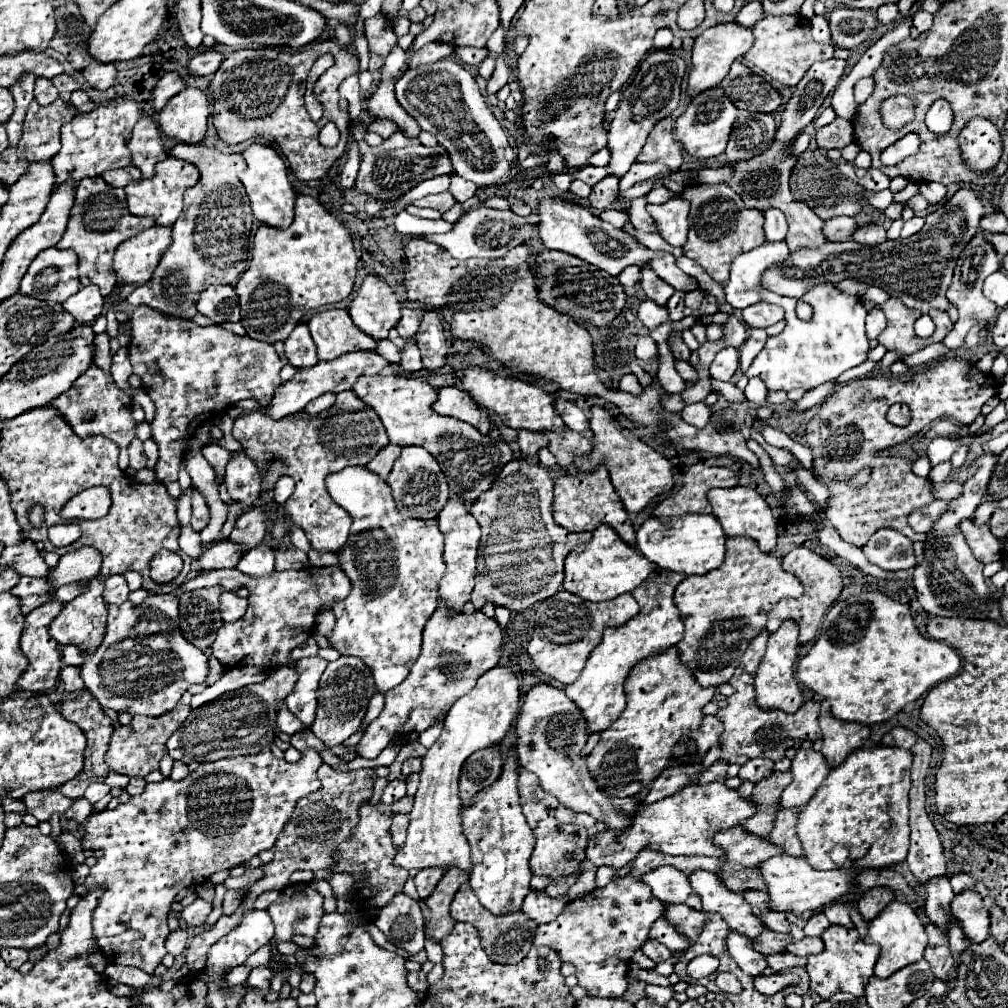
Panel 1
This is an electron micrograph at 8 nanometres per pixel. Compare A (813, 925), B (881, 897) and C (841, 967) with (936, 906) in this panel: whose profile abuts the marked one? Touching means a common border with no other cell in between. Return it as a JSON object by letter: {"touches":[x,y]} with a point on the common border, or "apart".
{"A":"apart","B":"apart","C":"apart"}

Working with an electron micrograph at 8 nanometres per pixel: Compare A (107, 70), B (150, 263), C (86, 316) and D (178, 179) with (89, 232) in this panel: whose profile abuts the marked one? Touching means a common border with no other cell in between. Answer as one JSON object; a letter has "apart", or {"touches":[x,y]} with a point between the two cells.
{"A":"apart","B":{"touches":[123,243]},"C":{"touches":[97,288]},"D":{"touches":[137,215]}}

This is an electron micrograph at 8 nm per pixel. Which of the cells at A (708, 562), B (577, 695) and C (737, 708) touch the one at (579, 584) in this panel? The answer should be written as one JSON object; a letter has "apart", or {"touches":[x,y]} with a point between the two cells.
{"A":{"touches":[644,556]},"B":{"touches":[644,580]},"C":"apart"}

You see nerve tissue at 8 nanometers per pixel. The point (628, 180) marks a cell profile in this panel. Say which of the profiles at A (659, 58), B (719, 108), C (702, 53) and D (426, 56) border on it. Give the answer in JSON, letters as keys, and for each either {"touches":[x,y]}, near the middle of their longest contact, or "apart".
{"A":{"touches":[628,169]},"B":"apart","C":"apart","D":"apart"}

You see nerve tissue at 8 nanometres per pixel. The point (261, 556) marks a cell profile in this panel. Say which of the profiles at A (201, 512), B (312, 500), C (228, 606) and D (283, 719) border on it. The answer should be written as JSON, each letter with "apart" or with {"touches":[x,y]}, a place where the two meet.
{"A":"apart","B":"apart","C":"apart","D":"apart"}

